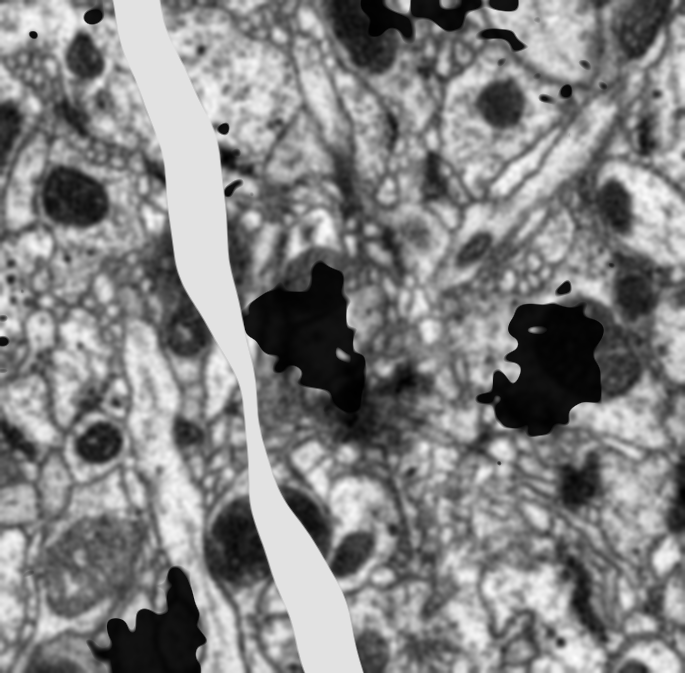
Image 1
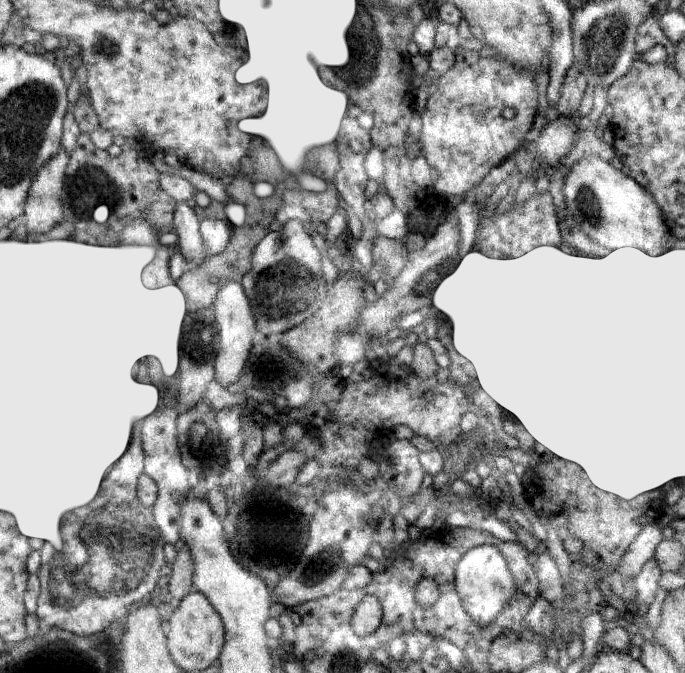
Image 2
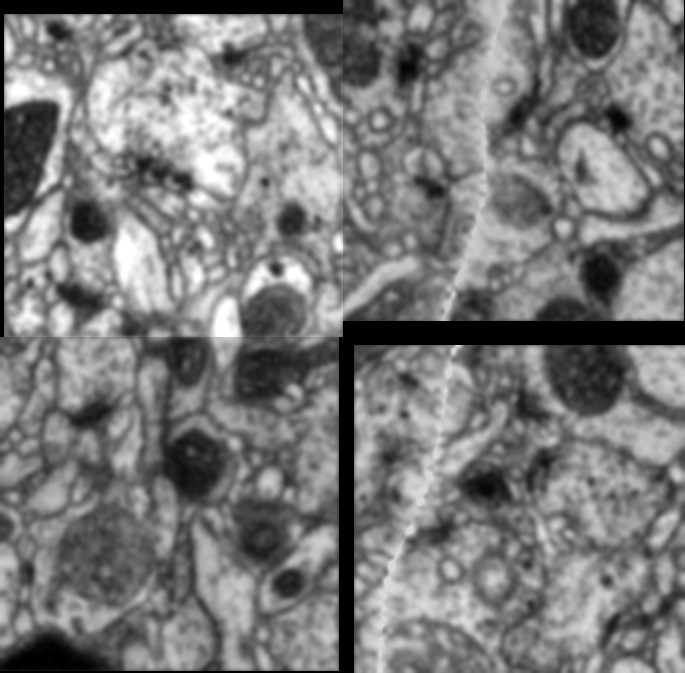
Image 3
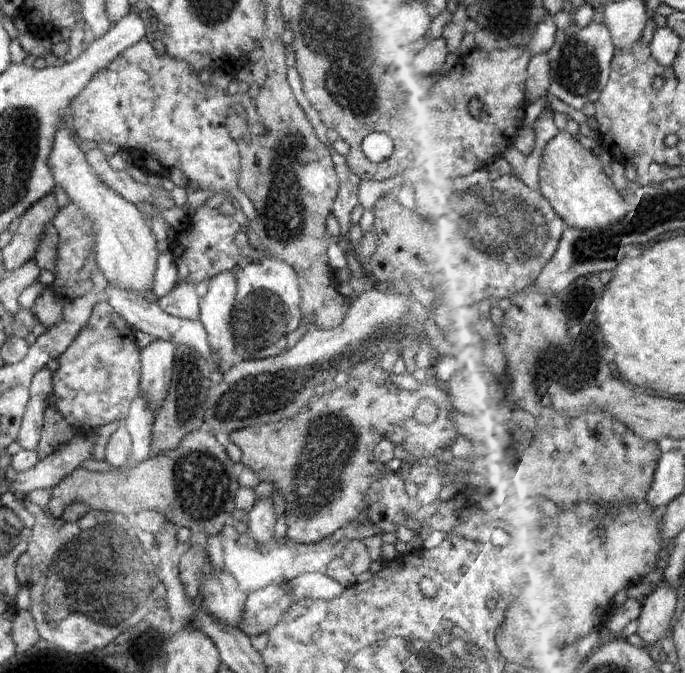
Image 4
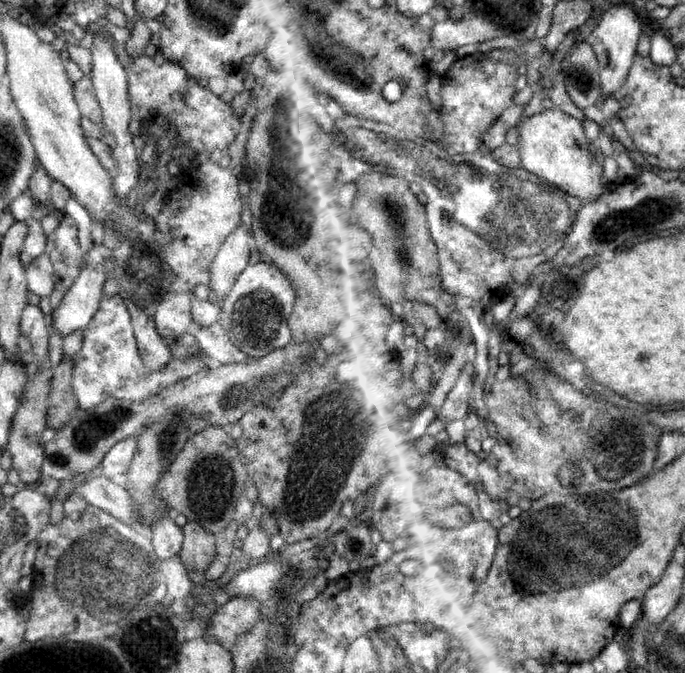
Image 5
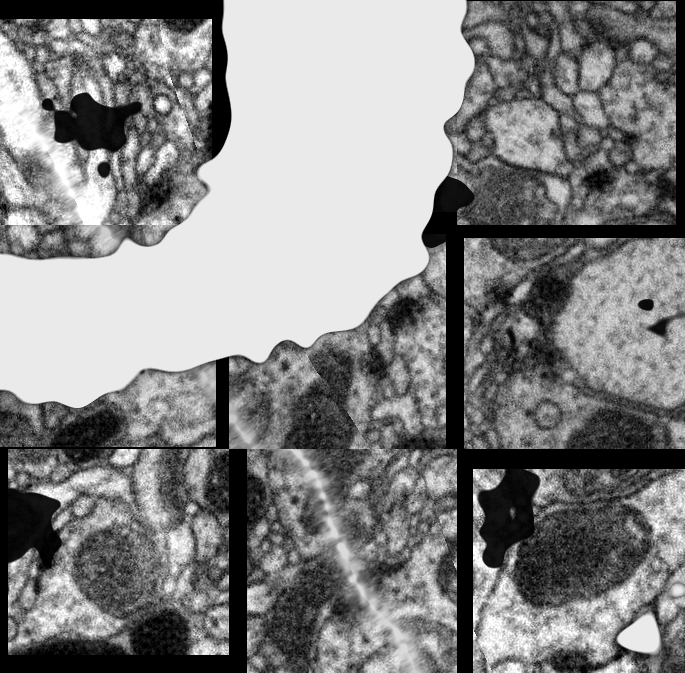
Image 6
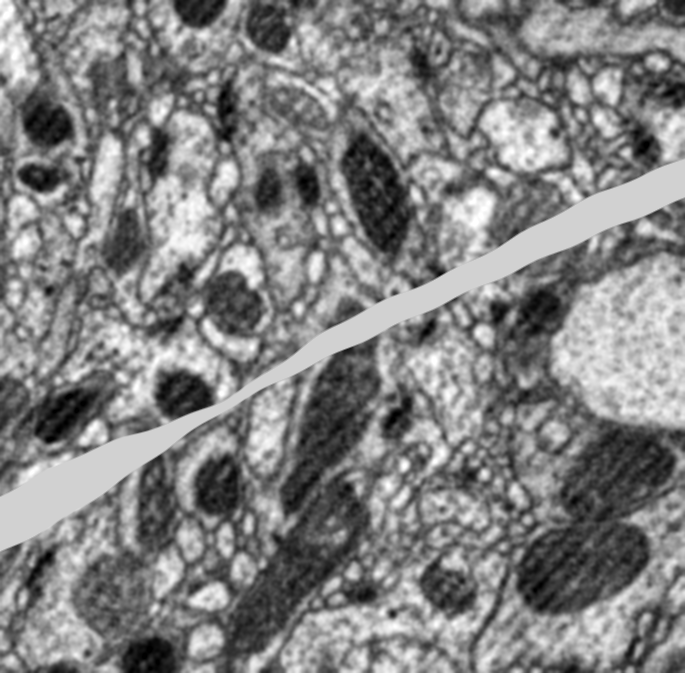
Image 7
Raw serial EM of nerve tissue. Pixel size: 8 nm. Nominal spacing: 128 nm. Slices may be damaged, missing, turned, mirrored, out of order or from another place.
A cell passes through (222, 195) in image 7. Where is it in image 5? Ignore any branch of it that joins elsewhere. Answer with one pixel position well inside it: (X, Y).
(228, 265)

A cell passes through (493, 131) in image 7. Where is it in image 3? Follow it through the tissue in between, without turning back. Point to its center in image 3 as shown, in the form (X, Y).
(605, 178)

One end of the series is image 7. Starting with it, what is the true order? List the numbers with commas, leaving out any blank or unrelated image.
7, 6, 5, 4, 3, 2, 1

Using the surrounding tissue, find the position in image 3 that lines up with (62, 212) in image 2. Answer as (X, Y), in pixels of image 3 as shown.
(64, 234)

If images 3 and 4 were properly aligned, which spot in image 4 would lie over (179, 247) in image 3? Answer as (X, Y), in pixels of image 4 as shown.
(173, 246)

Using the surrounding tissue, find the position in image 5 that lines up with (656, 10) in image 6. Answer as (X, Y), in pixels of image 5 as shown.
(672, 19)

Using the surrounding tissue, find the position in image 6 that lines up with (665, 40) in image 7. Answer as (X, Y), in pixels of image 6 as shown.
(654, 37)

